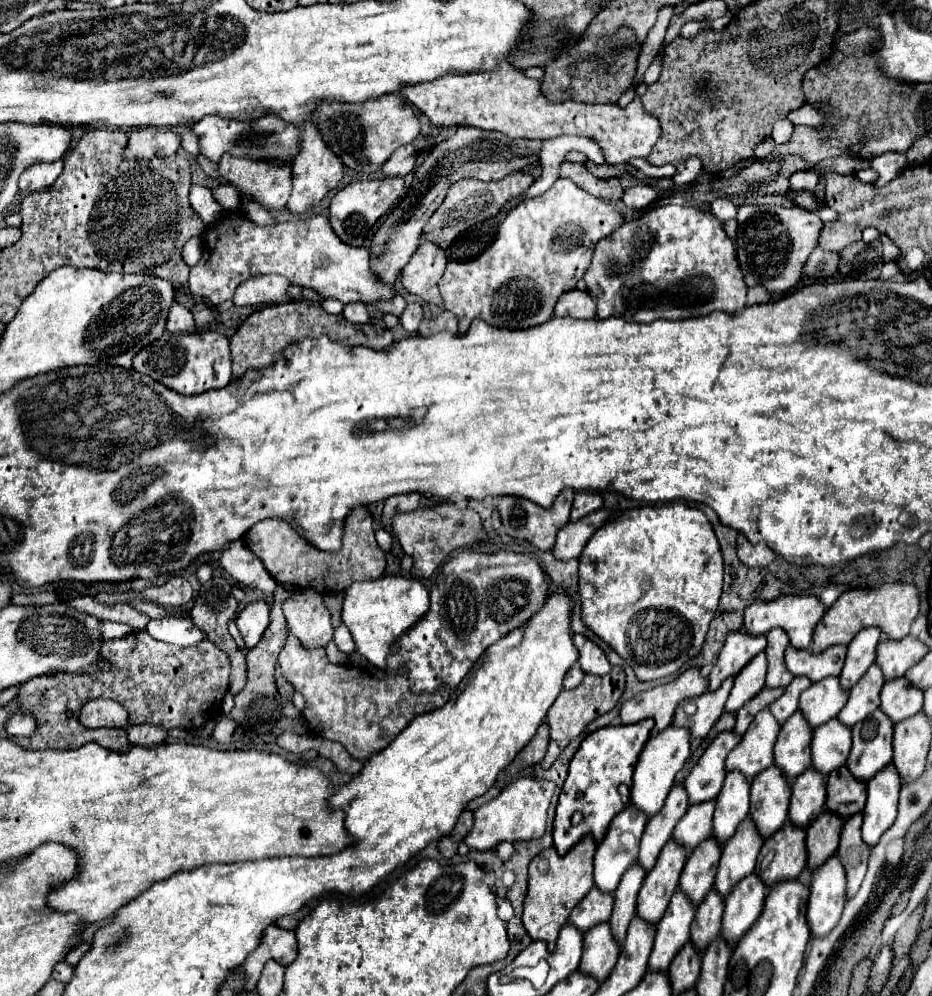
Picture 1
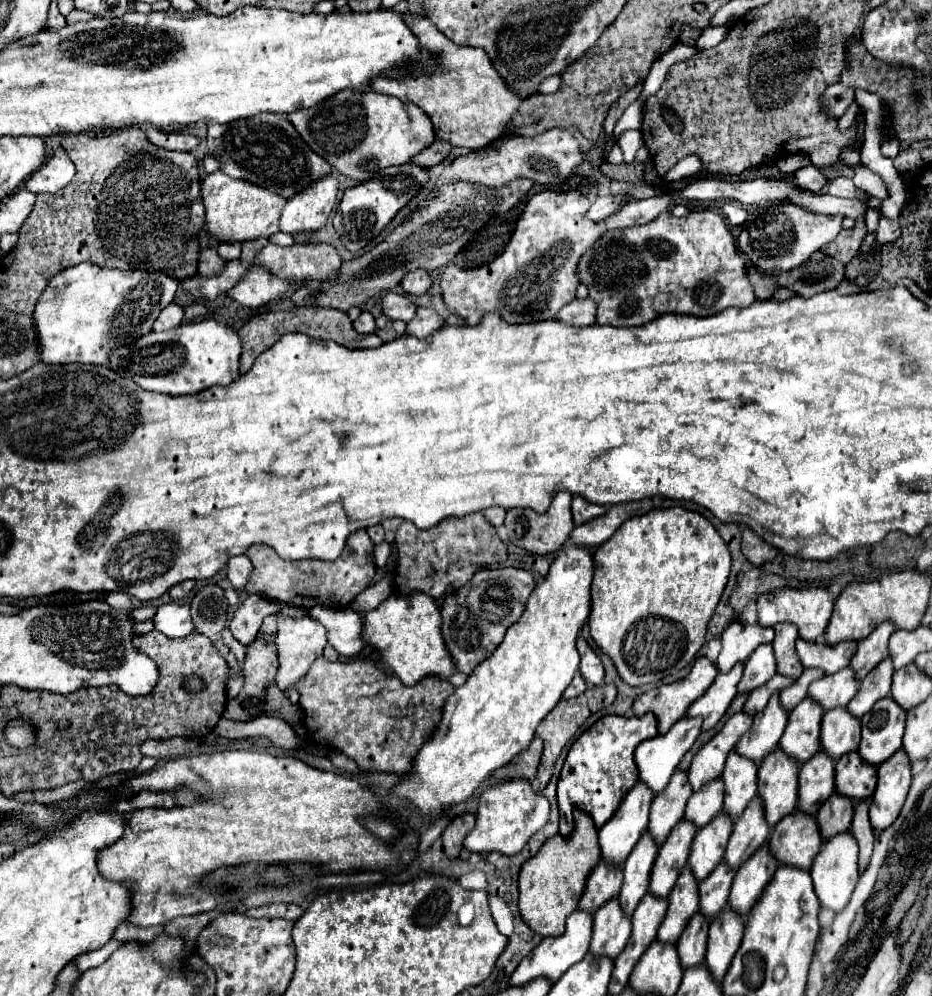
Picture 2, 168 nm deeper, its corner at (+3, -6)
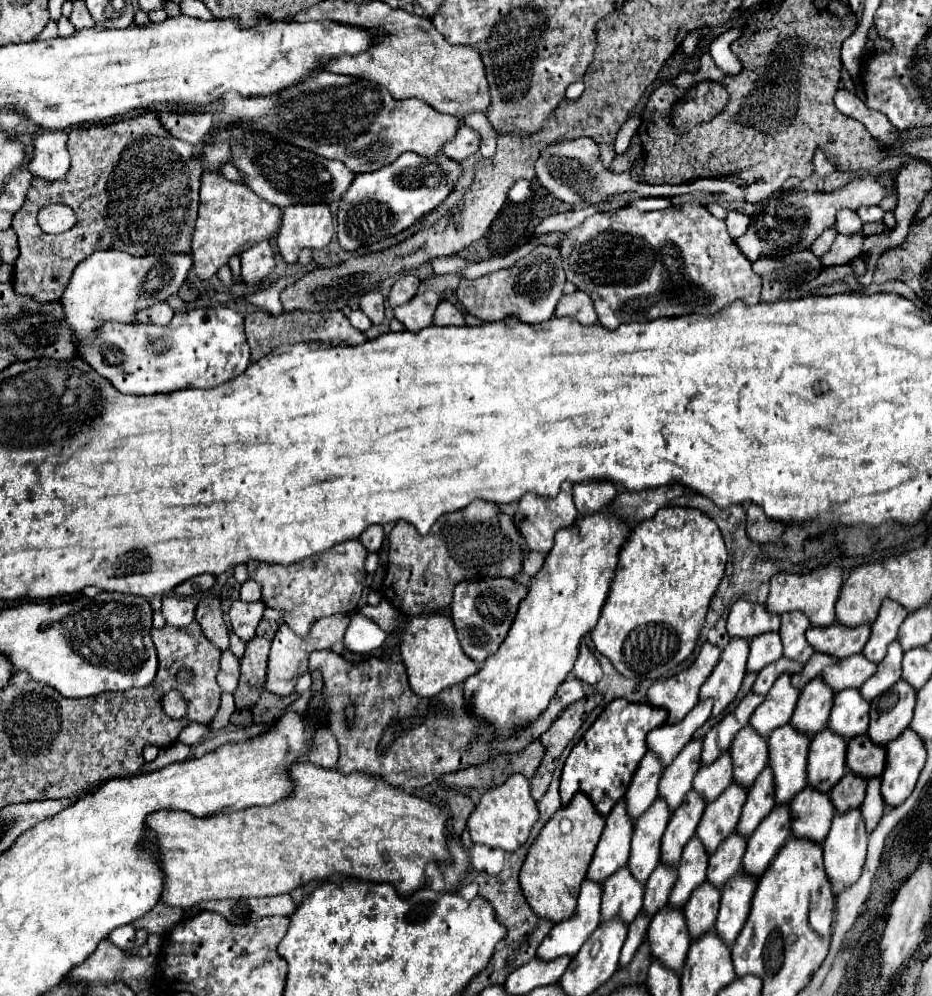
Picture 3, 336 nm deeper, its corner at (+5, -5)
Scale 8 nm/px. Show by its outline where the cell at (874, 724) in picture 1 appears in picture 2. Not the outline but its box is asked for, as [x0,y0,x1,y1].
[859,698,905,766]

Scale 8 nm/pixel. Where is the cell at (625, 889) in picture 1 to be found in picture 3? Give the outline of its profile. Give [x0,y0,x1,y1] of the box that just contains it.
[629,797,671,883]

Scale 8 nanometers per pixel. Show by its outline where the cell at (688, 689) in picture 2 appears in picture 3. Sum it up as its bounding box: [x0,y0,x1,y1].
[647,641,721,723]

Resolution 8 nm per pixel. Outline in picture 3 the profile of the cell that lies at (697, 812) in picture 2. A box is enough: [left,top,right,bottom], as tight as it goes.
[693,751,733,801]

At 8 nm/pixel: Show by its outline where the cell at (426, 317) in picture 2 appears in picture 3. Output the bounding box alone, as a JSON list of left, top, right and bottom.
[435,301,465,325]

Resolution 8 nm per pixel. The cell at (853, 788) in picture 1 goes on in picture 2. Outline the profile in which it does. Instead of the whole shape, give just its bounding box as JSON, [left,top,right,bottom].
[835,752,877,800]

